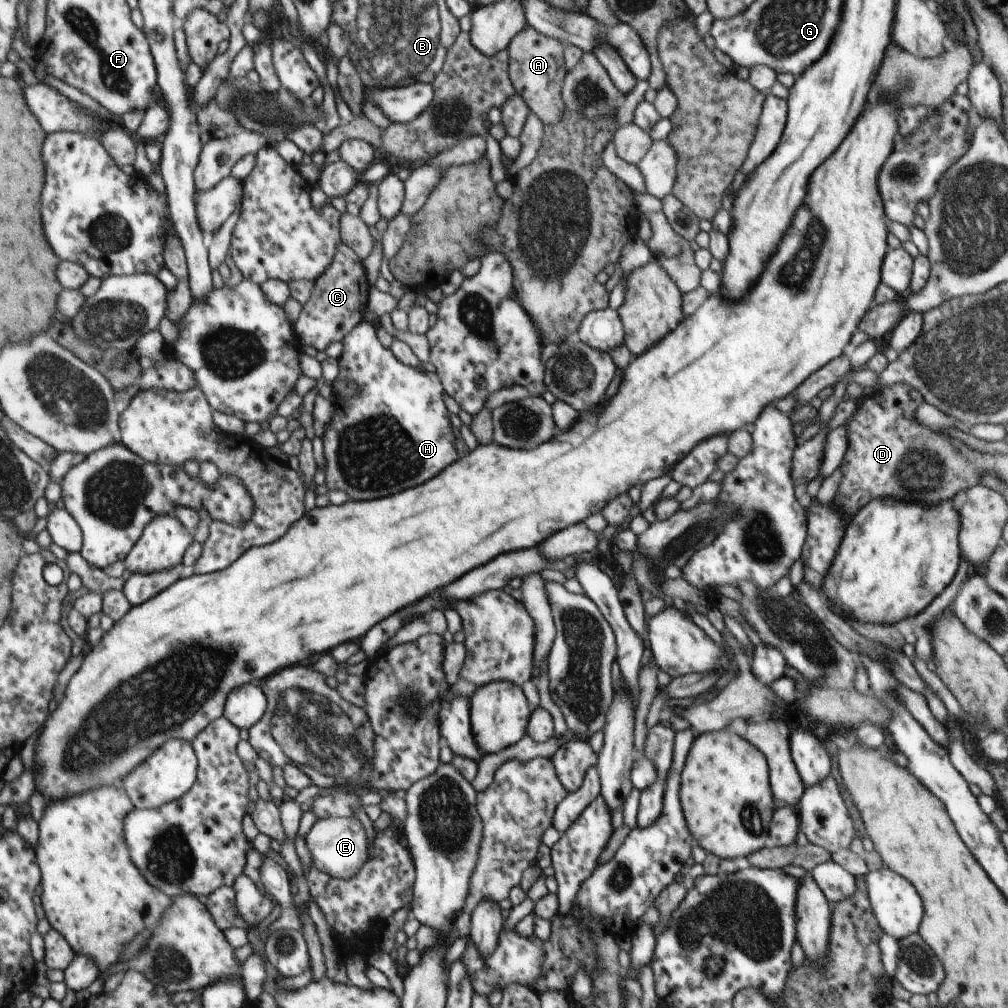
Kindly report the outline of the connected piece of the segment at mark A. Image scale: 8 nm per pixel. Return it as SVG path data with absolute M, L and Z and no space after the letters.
M526 26L508 44L509 80L517 94L522 96L529 110L540 118L542 124L556 124L560 116L566 112L564 100L561 98L564 76L567 74L564 61L564 46L560 41Z

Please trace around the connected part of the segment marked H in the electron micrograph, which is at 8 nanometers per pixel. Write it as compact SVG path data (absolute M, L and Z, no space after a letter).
M362 321L340 340L343 351L338 358L338 380L356 382L358 394L348 400L334 397L334 414L322 436L326 461L325 484L328 490L346 492L350 500L374 500L418 486L440 474L458 458L458 452L452 444L454 434L444 404L445 391L441 378L436 373L422 372L402 364L379 342L374 328L372 324Z

